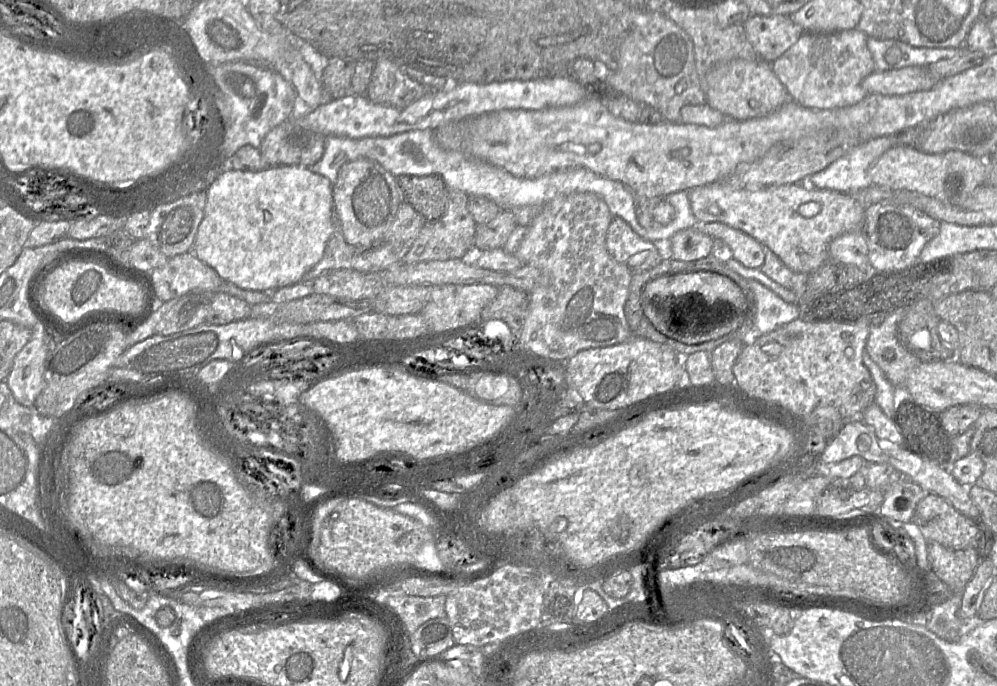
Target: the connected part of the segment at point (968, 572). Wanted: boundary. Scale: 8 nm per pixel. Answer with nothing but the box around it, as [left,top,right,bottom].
[927,541,980,593]

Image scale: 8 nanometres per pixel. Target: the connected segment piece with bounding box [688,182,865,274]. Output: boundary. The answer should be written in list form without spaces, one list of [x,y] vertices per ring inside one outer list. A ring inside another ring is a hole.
[[[723,182],[699,186],[688,191],[692,212],[698,222],[721,222],[741,230],[768,247],[792,271],[810,274],[830,261],[828,247],[836,237],[852,231],[863,232],[865,207],[851,194],[817,189],[807,184],[792,183],[752,191]]]

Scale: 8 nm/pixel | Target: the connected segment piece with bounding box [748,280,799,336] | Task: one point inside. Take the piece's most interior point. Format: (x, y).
(770, 312)

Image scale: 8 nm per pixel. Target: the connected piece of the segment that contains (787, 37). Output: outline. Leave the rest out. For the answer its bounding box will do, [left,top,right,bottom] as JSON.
[743,15,806,64]

